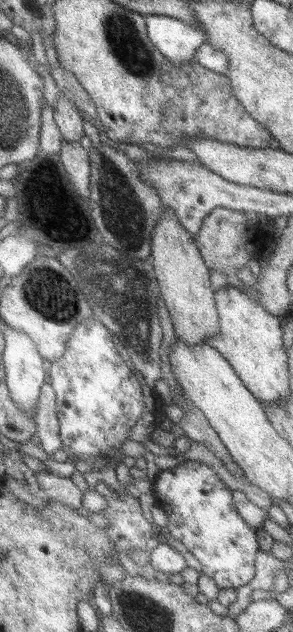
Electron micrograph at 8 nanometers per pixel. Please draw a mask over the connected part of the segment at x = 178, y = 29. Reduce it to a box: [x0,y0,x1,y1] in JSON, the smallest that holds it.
[147,16,207,67]

